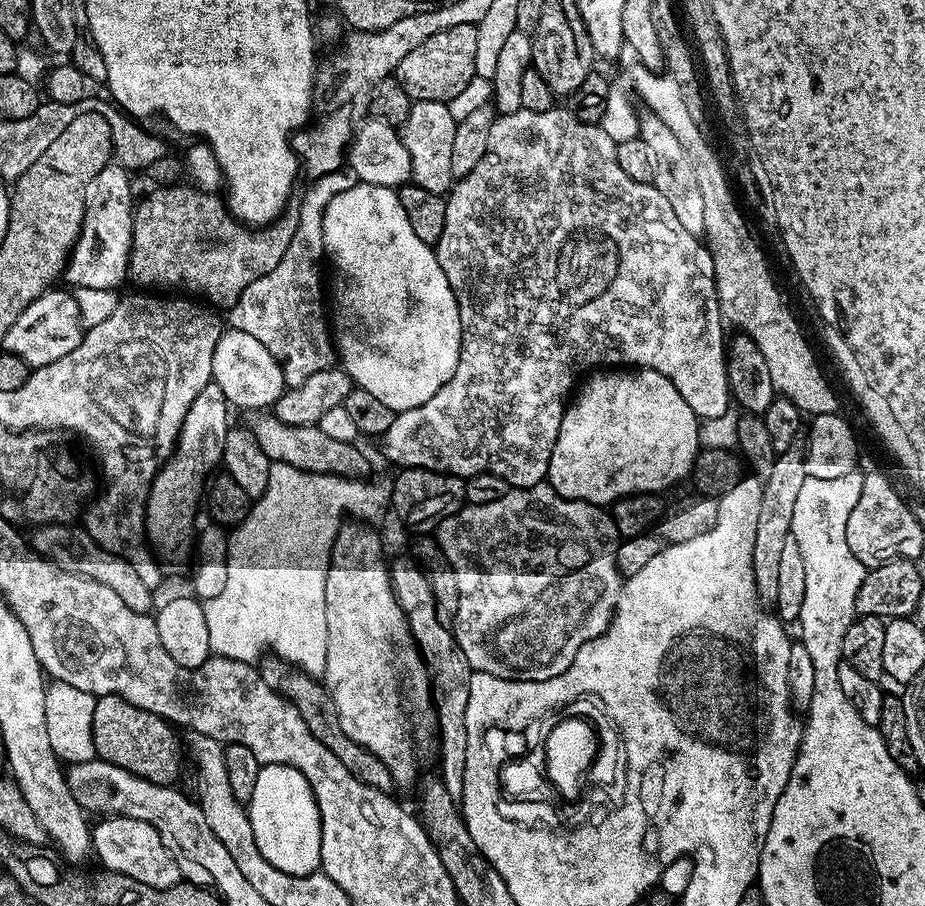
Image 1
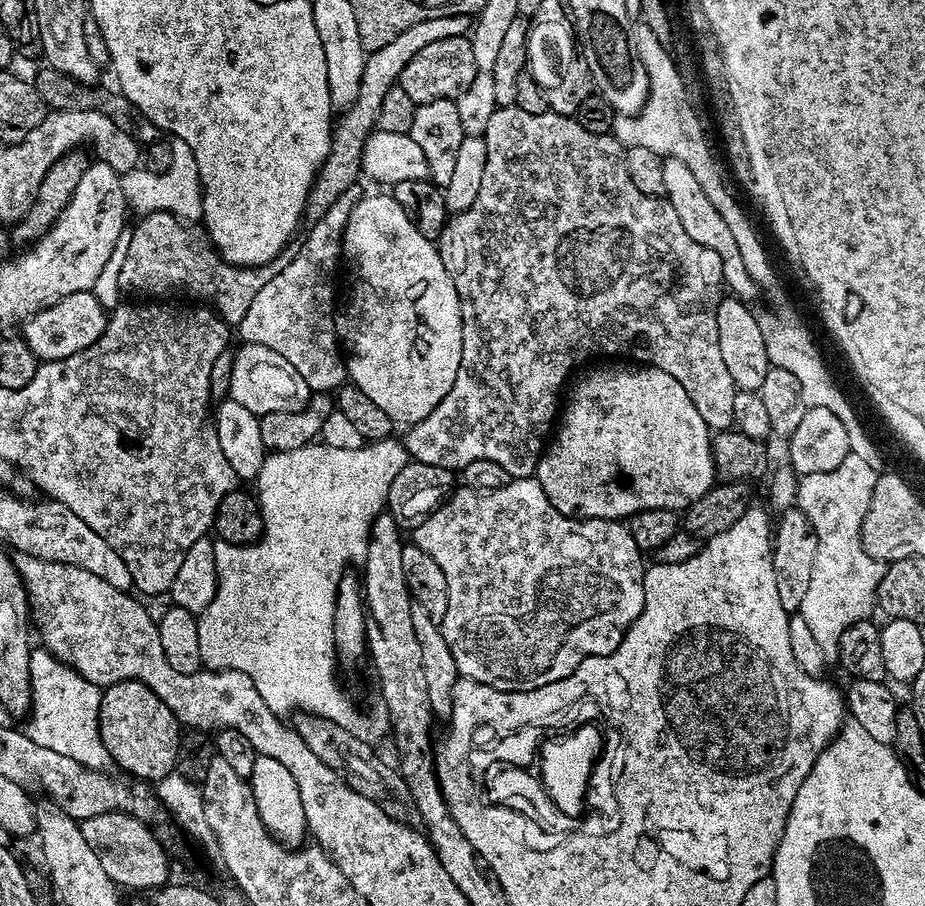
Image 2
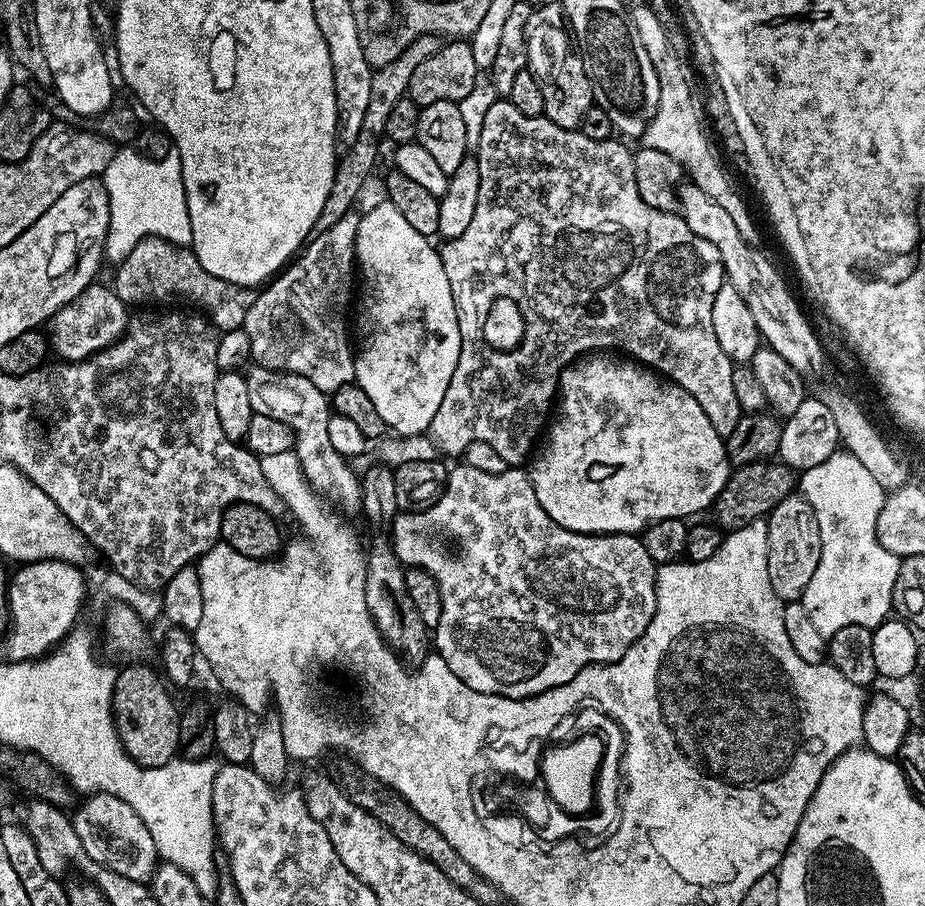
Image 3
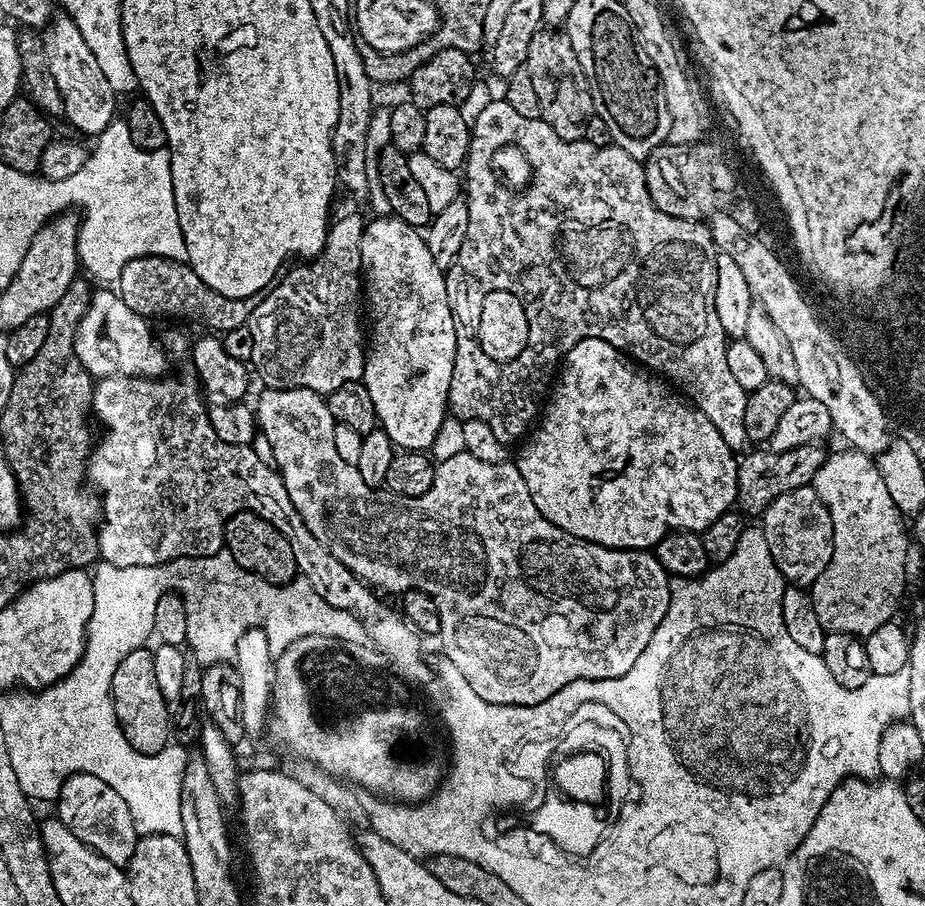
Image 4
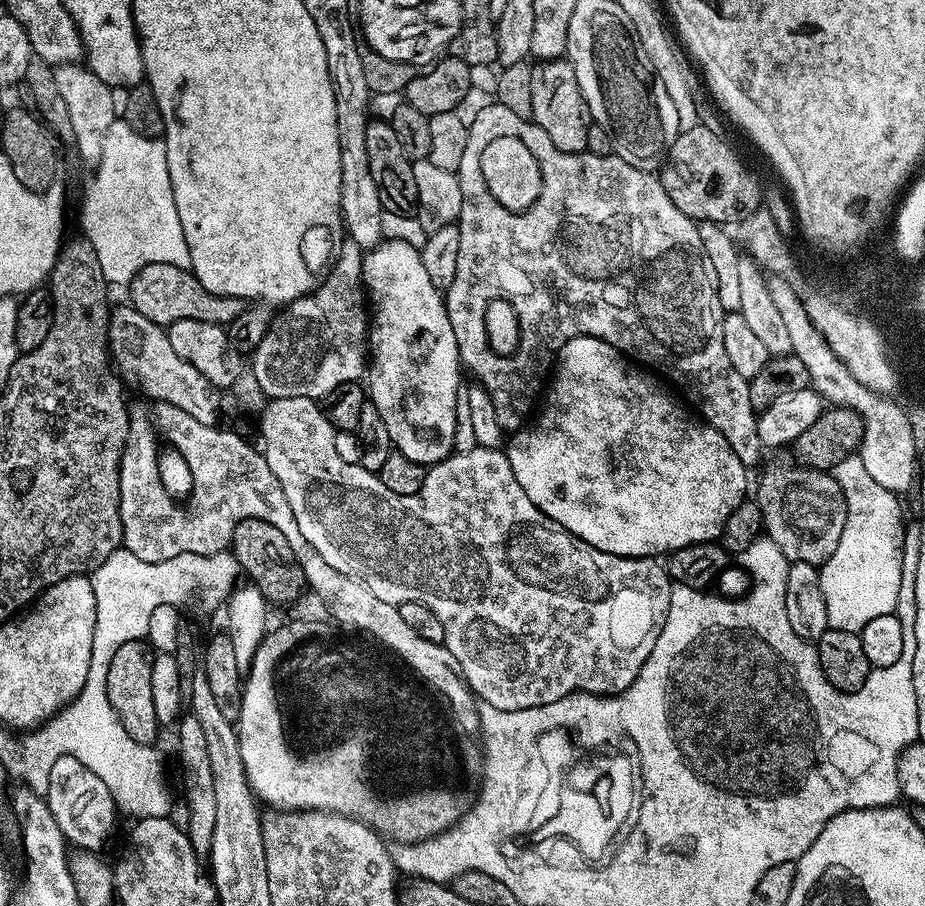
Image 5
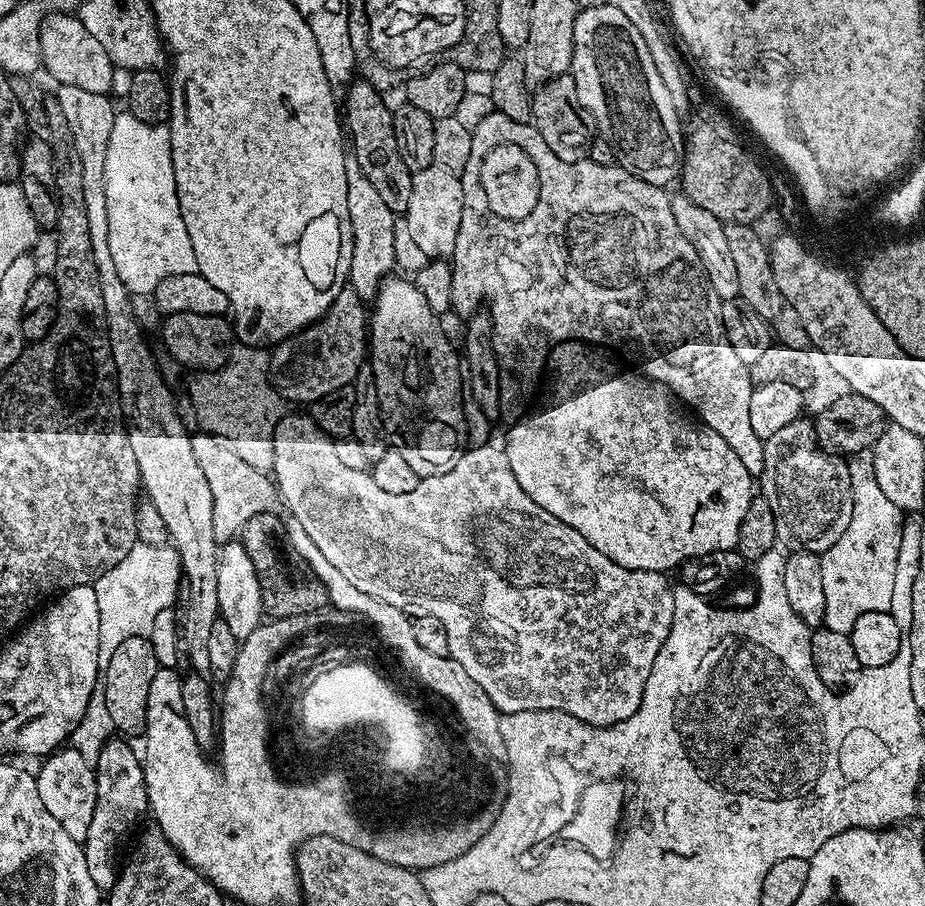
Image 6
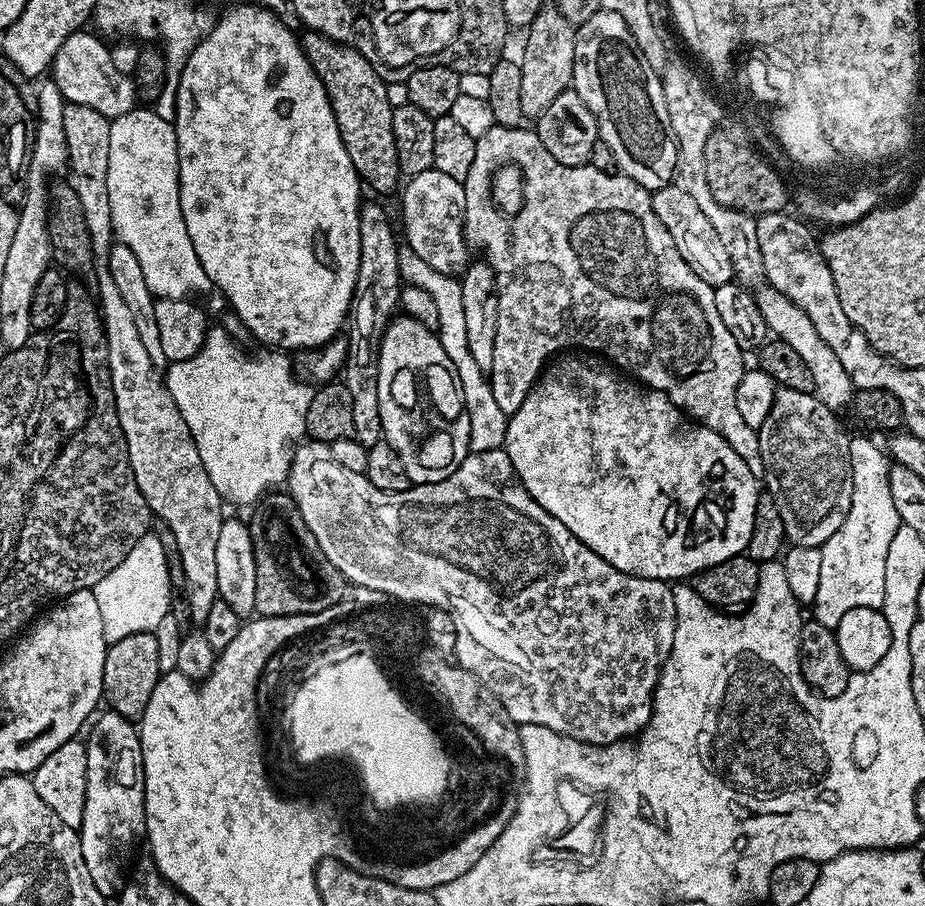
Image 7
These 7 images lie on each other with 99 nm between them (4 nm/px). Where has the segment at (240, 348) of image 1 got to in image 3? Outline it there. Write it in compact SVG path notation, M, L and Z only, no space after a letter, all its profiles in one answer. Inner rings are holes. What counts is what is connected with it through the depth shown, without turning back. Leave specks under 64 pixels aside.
M252 366L249 372L246 372L248 389L250 390L250 406L253 413L257 416L269 416L278 422L291 428L294 433L294 451L296 457L300 459L300 465L304 471L304 477L308 479L308 484L316 491L316 495L323 498L329 505L337 509L345 508L346 511L352 512L361 507L360 502L360 485L361 481L352 473L353 466L347 459L340 456L330 444L329 431L327 430L328 417L330 415L330 400L325 392L318 390L314 382L310 382L301 376L295 376L292 372L278 372L275 368L261 368Z

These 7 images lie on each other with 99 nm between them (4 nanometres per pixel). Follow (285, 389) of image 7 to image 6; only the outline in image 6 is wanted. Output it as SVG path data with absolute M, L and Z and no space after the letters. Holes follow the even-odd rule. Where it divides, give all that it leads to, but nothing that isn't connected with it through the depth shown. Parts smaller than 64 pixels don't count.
M237 345L231 349L231 362L199 373L190 386L198 426L213 436L224 437L244 462L260 471L271 469L273 430L286 410L282 395L271 383L268 357L265 349Z

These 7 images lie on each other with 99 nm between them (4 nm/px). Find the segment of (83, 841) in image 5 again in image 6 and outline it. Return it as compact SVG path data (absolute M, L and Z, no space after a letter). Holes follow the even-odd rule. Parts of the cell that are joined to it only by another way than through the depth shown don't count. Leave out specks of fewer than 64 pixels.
M71 746L61 747L43 761L40 772L35 773L38 794L46 810L70 834L70 838L84 841L90 830L90 820L94 818L96 805L96 774L93 765Z

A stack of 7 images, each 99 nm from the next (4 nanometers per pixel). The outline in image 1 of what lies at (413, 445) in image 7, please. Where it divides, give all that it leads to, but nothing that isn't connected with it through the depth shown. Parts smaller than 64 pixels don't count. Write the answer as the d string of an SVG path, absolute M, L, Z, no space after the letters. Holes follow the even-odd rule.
M358 182L350 190L330 198L322 218L322 238L327 259L329 261L332 259L333 266L345 276L344 288L336 288L330 292L330 335L334 341L335 351L338 353L339 363L353 385L374 394L395 412L414 410L414 406L422 406L422 402L430 402L430 398L434 398L434 394L438 394L438 390L442 390L442 386L446 386L446 382L454 378L454 370L458 370L458 358L462 346L462 322L458 314L458 302L454 298L454 290L450 290L450 281L446 280L446 274L438 262L433 245L422 242L422 238L414 234L410 221L406 219L406 210L402 210L397 189Z

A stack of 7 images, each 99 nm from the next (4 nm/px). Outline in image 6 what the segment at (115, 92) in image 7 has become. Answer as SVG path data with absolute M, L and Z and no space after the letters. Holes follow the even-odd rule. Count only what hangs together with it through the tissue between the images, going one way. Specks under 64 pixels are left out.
M56 12L45 15L44 24L40 27L40 63L43 71L49 72L56 79L57 85L65 84L66 86L78 86L81 90L90 90L93 94L108 94L112 88L112 72L114 73L114 65L112 59L106 54L106 50L102 50L102 46L98 43L94 34L90 34L90 30L86 30L86 26L82 26L79 15L72 14L67 16L64 12Z

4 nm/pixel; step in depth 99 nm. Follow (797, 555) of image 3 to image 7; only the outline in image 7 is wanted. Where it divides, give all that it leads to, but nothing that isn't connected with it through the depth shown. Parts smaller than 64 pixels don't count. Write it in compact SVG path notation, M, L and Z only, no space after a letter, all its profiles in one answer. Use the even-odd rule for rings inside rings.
M781 387L772 403L772 409L758 429L764 463L763 487L778 502L782 514L784 538L789 545L819 548L846 522L854 494L850 436L844 433L833 409L827 408L815 394Z

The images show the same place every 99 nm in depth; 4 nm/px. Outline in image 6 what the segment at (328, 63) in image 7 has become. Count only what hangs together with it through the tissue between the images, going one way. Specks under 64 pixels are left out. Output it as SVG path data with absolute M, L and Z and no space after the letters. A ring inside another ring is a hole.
M353 79L342 96L342 124L350 141L350 154L362 166L362 174L378 190L386 206L397 214L402 214L410 206L410 186L412 172L402 162L398 150L398 138L394 138L394 118L392 108L385 97L370 82Z

